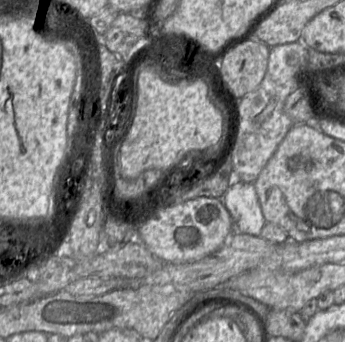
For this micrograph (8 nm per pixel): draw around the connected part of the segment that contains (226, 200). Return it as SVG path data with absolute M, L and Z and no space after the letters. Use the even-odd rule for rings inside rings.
M233 180L222 197L222 203L233 220L233 233L260 236L266 223L254 183Z

